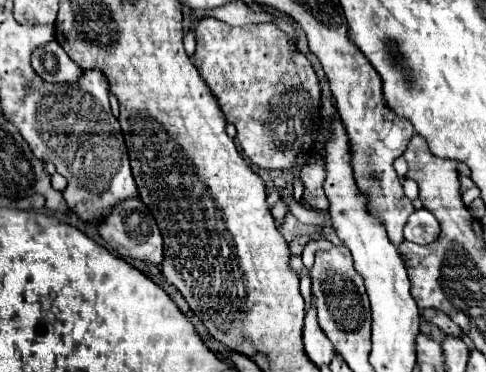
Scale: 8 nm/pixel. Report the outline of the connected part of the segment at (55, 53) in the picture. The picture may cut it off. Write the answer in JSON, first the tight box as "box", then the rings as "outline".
{"box":[32,40,84,84],"outline":[[[52,40],[44,46],[36,48],[32,54],[32,68],[46,80],[46,82],[60,82],[72,84],[84,76],[84,68],[70,60],[70,56],[62,50],[62,46]]]}

